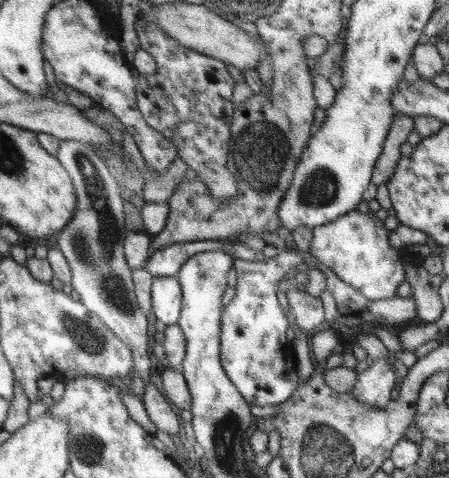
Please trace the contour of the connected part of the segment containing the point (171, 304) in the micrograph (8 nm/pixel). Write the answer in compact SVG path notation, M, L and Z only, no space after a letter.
M154 276L151 303L152 310L160 322L173 325L179 321L183 300L176 276Z

